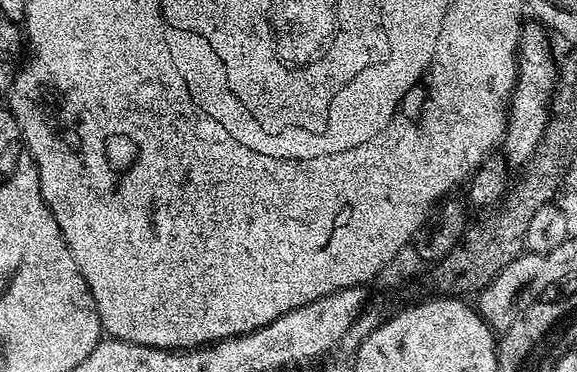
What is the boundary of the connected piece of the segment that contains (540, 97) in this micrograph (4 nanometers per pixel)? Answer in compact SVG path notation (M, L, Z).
M539 24L525 25L520 32L520 43L516 53L516 83L512 89L512 98L508 101L508 128L502 139L502 157L512 168L523 168L530 156L534 156L542 140L542 132L546 132L546 120L552 114L552 93L556 87L558 58L557 55L552 55L552 46L548 43L548 38L550 39L549 31Z

